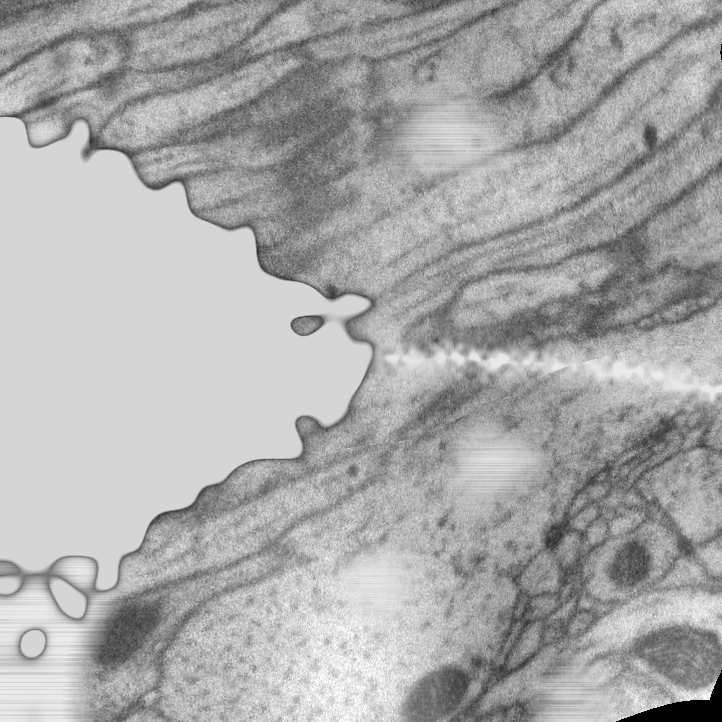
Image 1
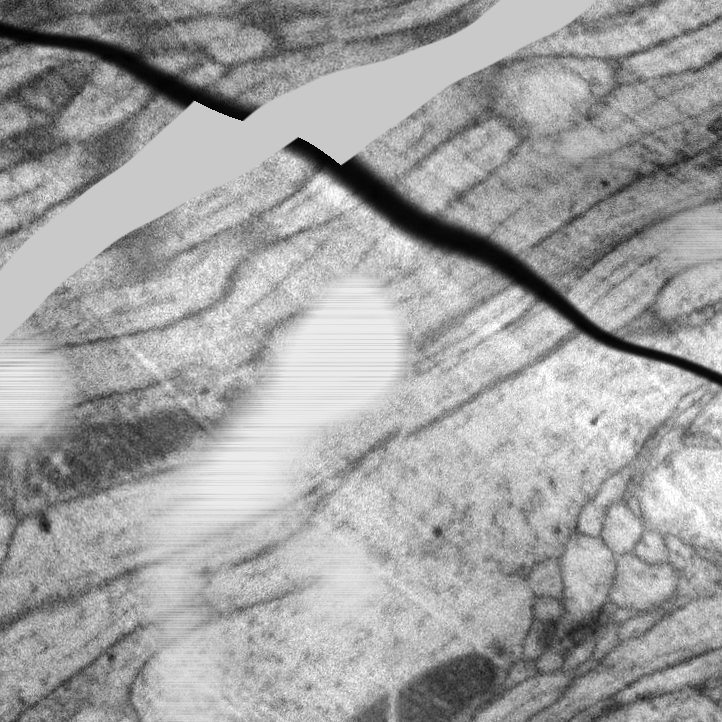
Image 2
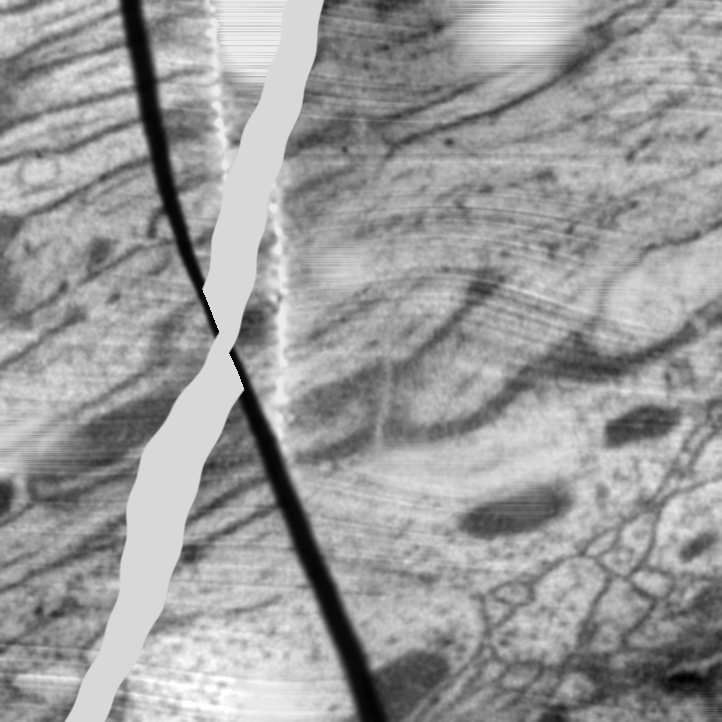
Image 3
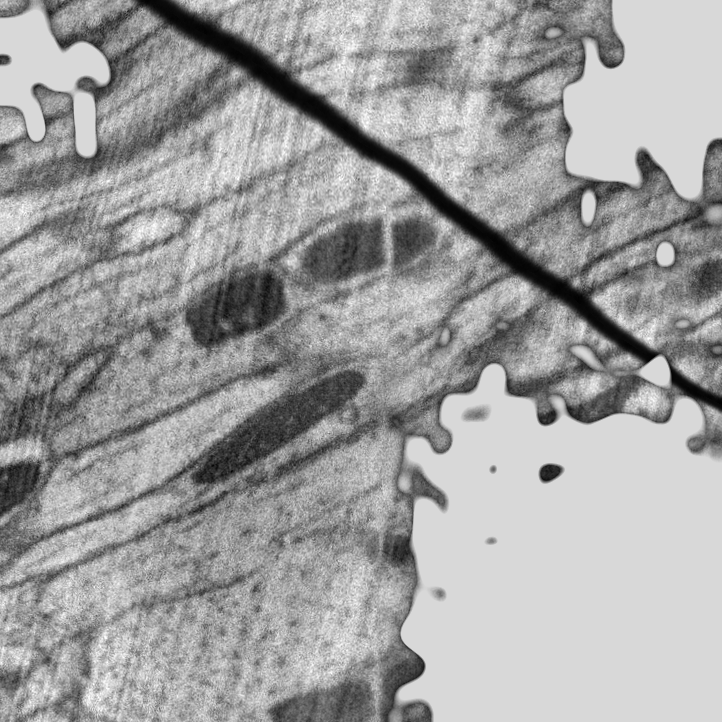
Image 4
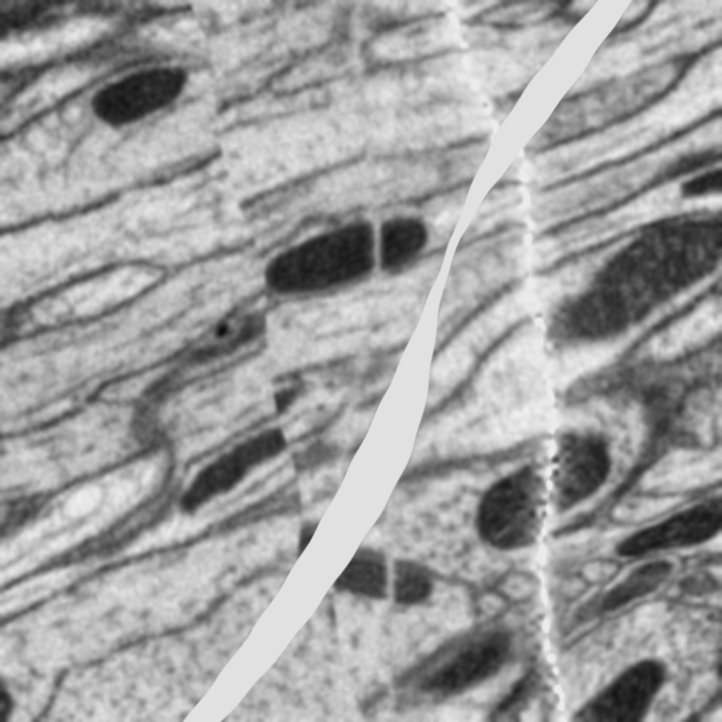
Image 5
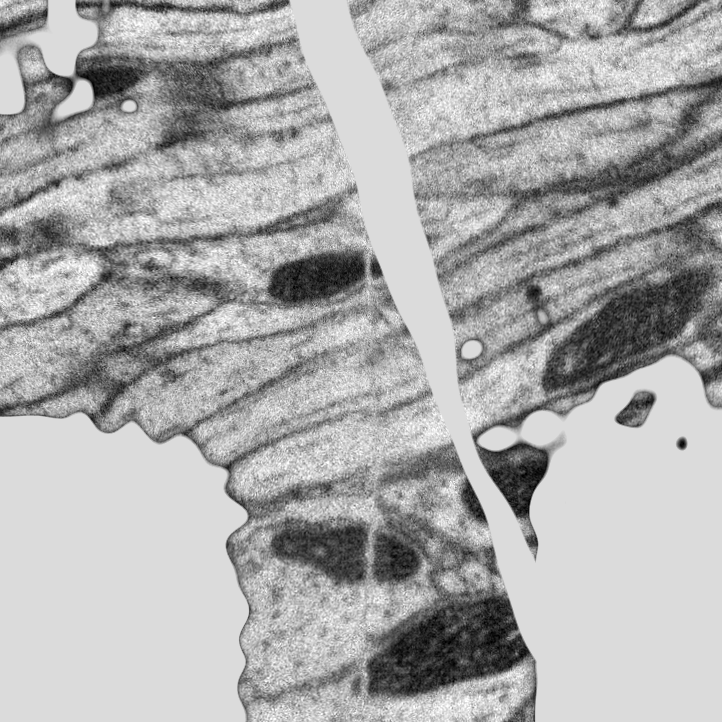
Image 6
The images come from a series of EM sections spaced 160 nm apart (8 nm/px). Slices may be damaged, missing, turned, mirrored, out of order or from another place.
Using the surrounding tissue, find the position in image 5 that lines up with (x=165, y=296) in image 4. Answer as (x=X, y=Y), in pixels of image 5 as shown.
(x=161, y=334)

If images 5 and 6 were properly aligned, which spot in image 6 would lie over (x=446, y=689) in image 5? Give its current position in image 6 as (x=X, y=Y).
(x=426, y=676)

